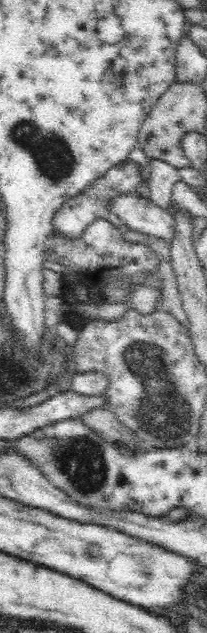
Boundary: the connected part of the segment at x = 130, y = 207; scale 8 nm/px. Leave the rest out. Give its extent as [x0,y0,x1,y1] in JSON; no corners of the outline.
[112,195,176,245]

